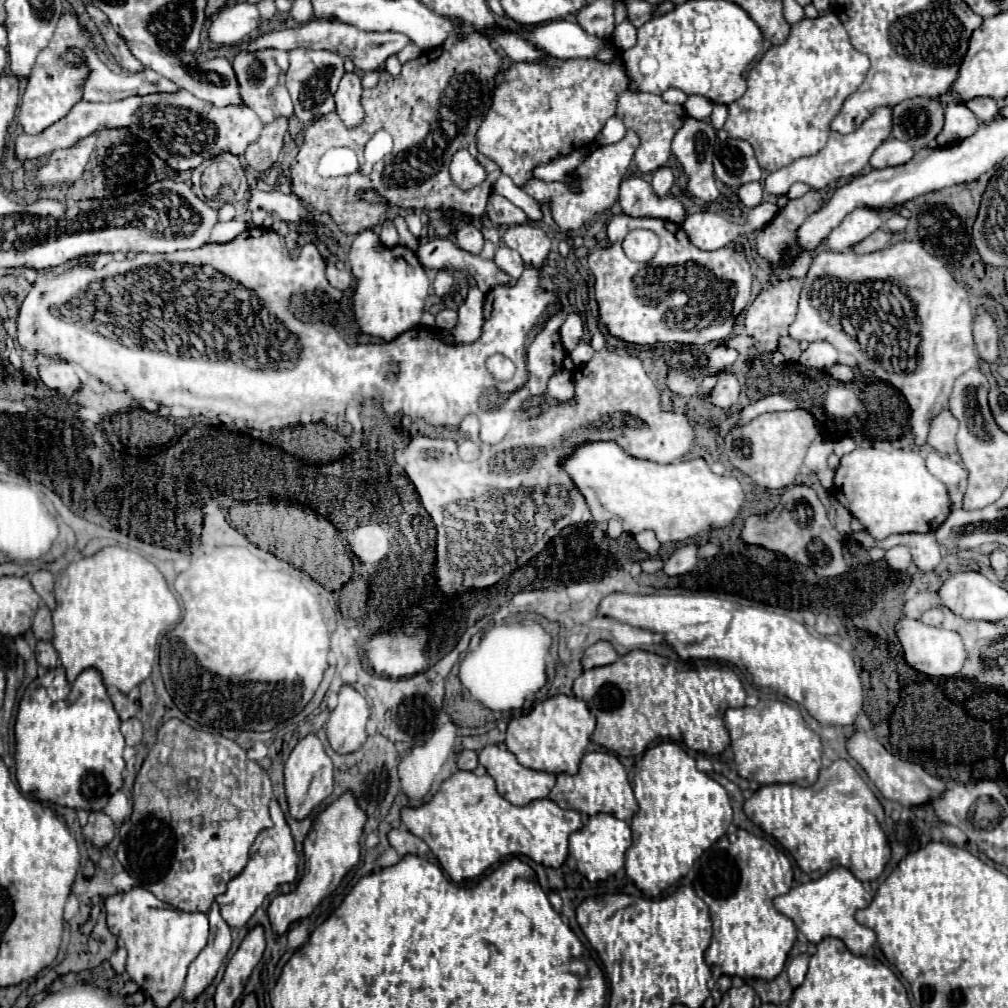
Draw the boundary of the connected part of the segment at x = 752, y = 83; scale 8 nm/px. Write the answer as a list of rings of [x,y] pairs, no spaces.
[[[825,13],[815,19],[805,17],[795,23],[789,31],[789,39],[783,45],[773,45],[759,63],[747,75],[747,91],[741,99],[727,105],[729,115],[723,129],[729,137],[745,139],[753,145],[757,161],[763,171],[777,171],[791,161],[815,155],[821,151],[829,139],[829,123],[839,115],[845,99],[861,87],[869,71],[869,57],[859,53],[851,43],[849,35],[835,13]]]

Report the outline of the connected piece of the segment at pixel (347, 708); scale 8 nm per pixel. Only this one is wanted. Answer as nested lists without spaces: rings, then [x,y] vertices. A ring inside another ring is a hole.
[[[343,685],[339,691],[339,703],[331,711],[325,725],[331,747],[337,753],[351,753],[359,749],[365,739],[365,725],[369,719],[369,703],[355,691],[353,685]]]

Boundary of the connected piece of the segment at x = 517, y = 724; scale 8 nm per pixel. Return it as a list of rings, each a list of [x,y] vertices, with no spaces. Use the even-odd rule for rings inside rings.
[[[555,695],[537,703],[527,715],[511,719],[507,725],[505,745],[519,763],[533,767],[535,771],[547,773],[569,773],[575,775],[581,763],[581,757],[589,745],[589,737],[595,729],[595,715],[589,711],[587,703],[577,697]]]

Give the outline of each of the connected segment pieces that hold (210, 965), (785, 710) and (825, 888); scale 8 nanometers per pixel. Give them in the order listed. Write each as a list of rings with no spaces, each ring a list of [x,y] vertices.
[[[213,903],[207,917],[209,917],[209,925],[211,925],[209,943],[201,949],[201,953],[189,965],[187,981],[183,987],[183,995],[187,1001],[197,999],[205,991],[205,987],[217,975],[217,971],[231,947],[231,927],[221,917],[217,903]]]
[[[761,699],[755,707],[727,709],[723,719],[731,735],[731,749],[741,777],[757,781],[759,785],[795,783],[807,787],[817,781],[821,769],[821,739],[805,725],[805,719],[797,707],[777,699]]]
[[[835,867],[827,871],[821,879],[803,883],[799,887],[793,887],[787,895],[775,897],[773,905],[779,913],[787,915],[795,923],[795,927],[805,935],[807,941],[819,943],[825,937],[837,937],[855,955],[865,955],[875,943],[875,931],[859,925],[853,915],[857,909],[865,909],[871,899],[871,893],[865,891],[863,883],[847,867]]]

